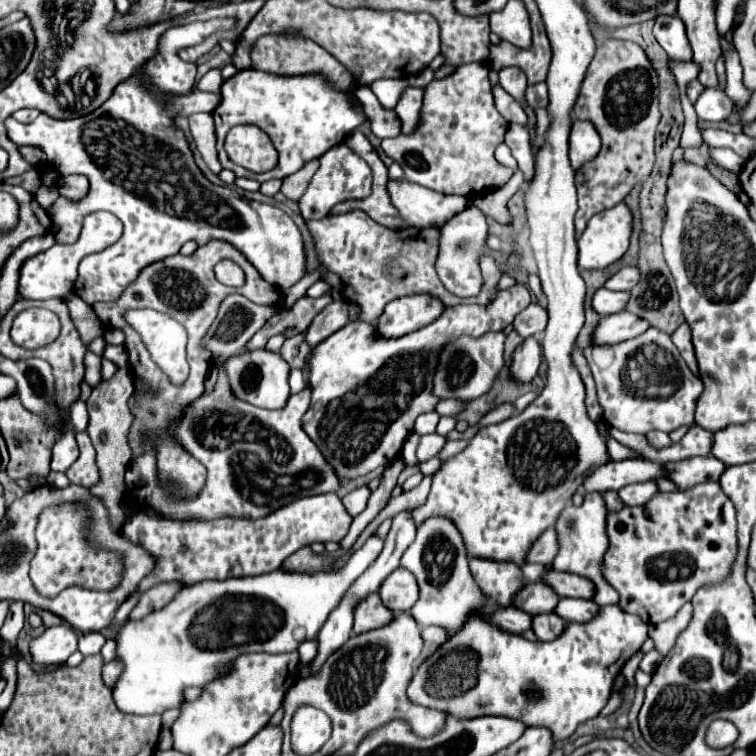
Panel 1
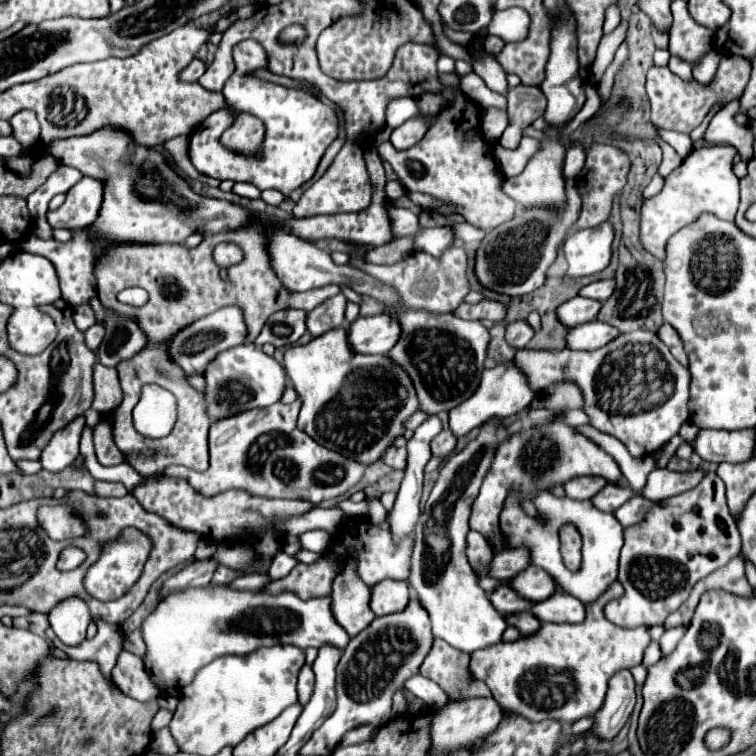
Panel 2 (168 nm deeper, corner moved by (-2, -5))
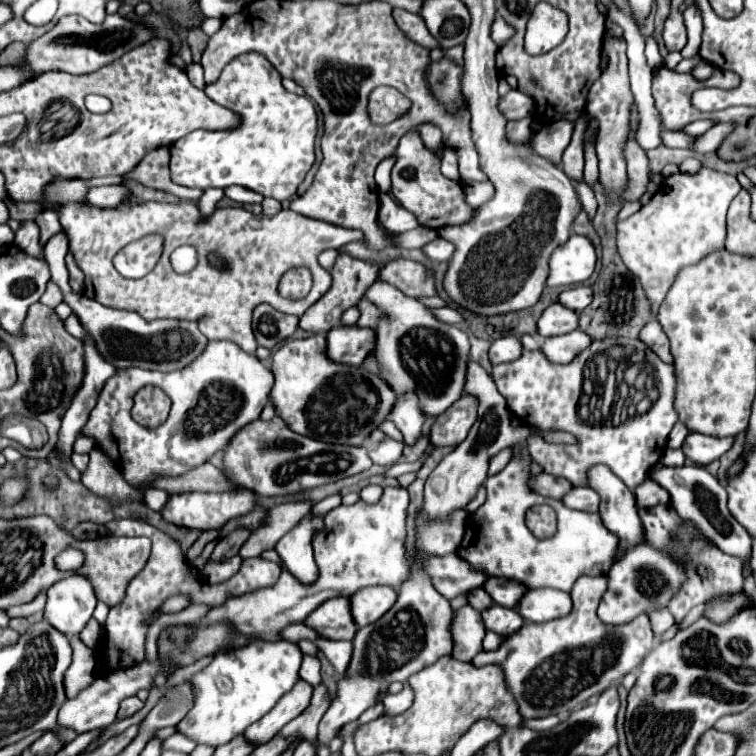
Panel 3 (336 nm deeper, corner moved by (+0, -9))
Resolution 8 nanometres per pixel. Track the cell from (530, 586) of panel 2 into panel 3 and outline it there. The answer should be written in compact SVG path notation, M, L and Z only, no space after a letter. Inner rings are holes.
M488 577L482 587L486 589L486 593L490 593L494 603L502 607L512 607L512 609L518 605L520 597L526 593L526 587L504 577Z

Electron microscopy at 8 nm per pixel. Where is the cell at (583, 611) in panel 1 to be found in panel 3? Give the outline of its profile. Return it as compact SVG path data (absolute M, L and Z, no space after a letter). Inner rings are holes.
M528 589L516 609L530 623L544 623L566 617L572 609L572 599L558 589Z

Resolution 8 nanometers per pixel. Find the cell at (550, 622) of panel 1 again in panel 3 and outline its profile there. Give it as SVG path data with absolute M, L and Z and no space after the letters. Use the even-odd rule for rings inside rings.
M492 605L490 609L482 611L482 621L486 625L486 629L508 637L510 633L518 631L524 625L524 619L520 617L520 613L516 609L506 609L500 605Z

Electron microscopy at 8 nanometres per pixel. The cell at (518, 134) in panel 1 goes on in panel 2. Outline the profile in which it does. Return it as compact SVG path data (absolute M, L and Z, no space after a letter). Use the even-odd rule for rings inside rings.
M518 85L508 91L508 117L510 125L506 127L504 135L500 137L500 145L506 149L516 149L522 139L522 129L534 123L546 109L546 97L540 87Z

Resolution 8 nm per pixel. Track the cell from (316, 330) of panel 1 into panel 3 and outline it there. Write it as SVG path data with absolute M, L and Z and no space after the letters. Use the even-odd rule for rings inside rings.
M338 255L330 269L330 275L332 275L330 289L300 317L300 327L310 333L328 333L340 321L340 315L364 297L366 289L376 281L376 273L378 273L378 267L368 261L360 261L350 255Z

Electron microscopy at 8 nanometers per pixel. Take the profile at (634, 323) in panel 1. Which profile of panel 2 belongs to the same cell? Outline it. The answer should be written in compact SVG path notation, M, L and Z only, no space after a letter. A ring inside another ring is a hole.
M592 321L574 327L568 333L568 349L584 349L594 351L604 347L608 341L614 341L620 335L620 331L612 325L604 325L602 321Z

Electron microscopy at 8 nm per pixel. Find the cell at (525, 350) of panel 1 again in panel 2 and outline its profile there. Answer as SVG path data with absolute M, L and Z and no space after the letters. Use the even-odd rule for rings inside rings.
M514 361L500 363L494 369L486 369L482 373L480 389L476 389L476 393L470 399L466 399L464 403L460 403L456 409L450 411L450 429L456 437L464 437L490 417L510 417L520 413L532 399L534 391L528 385L528 377L524 375L524 371L518 365L514 365Z

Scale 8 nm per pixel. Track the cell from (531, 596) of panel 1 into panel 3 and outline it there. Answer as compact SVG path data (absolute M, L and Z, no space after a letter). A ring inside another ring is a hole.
M480 587L468 591L466 597L468 597L468 605L474 607L474 609L478 609L478 611L484 611L484 609L488 609L488 607L494 603L494 601L490 599L490 595L488 595L484 589L480 589Z

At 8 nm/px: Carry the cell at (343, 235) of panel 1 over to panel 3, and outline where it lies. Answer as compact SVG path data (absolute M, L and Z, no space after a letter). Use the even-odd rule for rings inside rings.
M394 259L390 261L382 273L382 281L398 287L404 295L420 297L420 295L436 295L434 277L424 273L424 265L410 259Z

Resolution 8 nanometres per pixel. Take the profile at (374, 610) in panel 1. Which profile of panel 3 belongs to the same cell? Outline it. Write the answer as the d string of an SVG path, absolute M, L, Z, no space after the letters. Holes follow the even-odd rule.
M346 597L322 603L314 613L310 613L310 617L304 619L304 625L310 625L318 637L326 637L330 641L352 641L358 629L352 621L350 601Z

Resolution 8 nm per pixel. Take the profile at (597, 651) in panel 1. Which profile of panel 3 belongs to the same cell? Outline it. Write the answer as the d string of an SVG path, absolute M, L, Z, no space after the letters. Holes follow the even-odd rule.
M580 577L572 591L570 591L574 609L570 611L570 617L562 617L558 621L546 621L542 625L524 623L518 633L512 633L502 641L502 645L496 651L482 651L474 657L476 667L484 667L488 663L500 663L504 667L508 689L514 693L516 703L520 707L520 715L524 719L534 717L546 717L546 715L562 715L576 707L580 707L584 701L588 701L592 695L602 693L610 685L620 685L622 677L636 669L648 651L652 649L652 629L650 619L646 613L638 615L634 621L626 625L606 625L598 619L596 607L602 597L602 577Z

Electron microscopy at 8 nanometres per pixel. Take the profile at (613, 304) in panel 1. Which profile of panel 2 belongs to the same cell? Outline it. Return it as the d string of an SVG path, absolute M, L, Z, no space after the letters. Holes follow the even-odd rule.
M574 297L566 303L562 303L558 307L558 319L568 325L568 327L576 327L576 325L582 325L582 323L588 323L588 321L594 321L596 319L596 313L600 313L602 303L598 301L592 301L592 299L586 299L586 297Z

